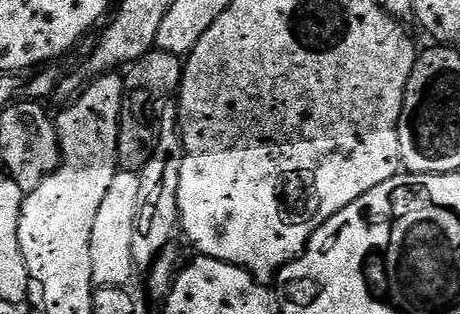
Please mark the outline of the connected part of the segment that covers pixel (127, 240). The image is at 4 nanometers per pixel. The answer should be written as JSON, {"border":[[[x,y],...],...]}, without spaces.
{"border":[[[120,170],[113,184],[109,184],[109,192],[105,192],[105,200],[101,200],[101,209],[97,212],[96,222],[93,223],[93,240],[91,241],[93,283],[96,287],[126,287],[131,274],[136,273],[133,260],[133,232],[135,231],[135,213],[140,188],[141,180],[138,174]]]}

